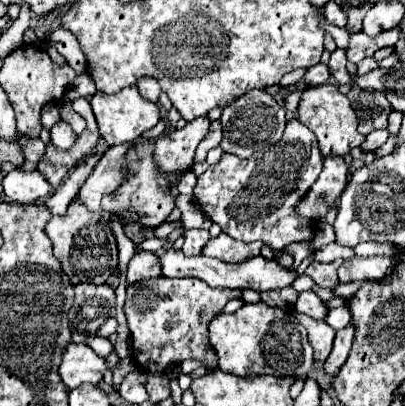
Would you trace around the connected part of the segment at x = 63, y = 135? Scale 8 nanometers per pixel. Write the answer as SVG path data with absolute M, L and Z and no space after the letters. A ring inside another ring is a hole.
M58 121L52 129L50 129L50 139L58 149L70 149L76 141L76 133L72 131L72 127L66 121Z

